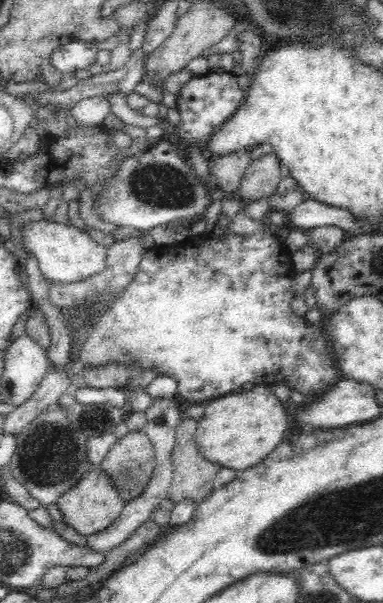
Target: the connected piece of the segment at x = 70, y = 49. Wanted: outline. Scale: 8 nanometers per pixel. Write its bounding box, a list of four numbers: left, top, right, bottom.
[50,42,98,74]

